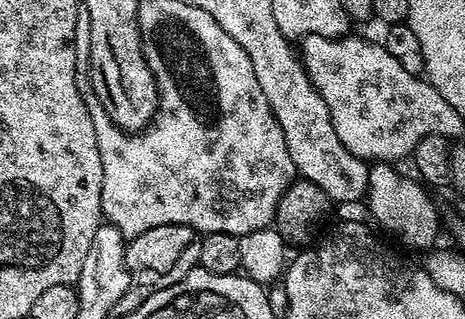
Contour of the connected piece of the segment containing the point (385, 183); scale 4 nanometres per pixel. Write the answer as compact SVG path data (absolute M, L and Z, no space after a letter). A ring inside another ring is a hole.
M374 166L369 167L366 205L371 212L371 219L376 222L378 220L400 236L402 243L409 244L412 248L431 249L431 244L440 232L440 216L436 213L436 204L428 197L428 190L419 179L411 180L401 172L396 166L390 172L378 172Z

